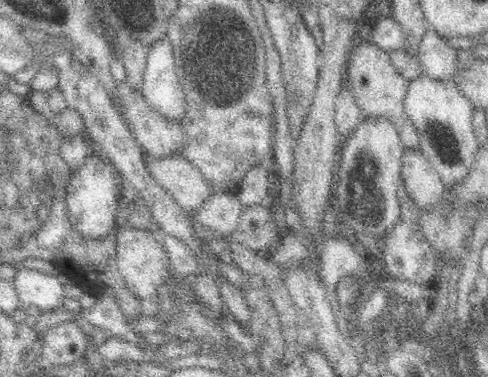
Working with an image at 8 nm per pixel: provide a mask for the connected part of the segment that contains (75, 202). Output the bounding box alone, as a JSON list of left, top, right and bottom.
[65,143,122,241]

